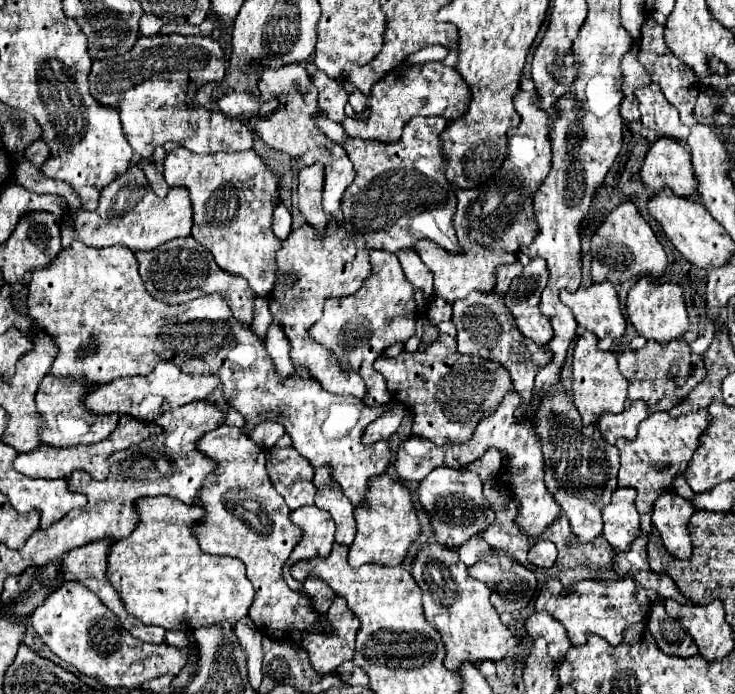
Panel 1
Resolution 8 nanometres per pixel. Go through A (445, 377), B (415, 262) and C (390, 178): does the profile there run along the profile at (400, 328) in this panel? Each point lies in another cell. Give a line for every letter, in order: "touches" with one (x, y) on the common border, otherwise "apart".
A: touches (382, 375)
B: touches (404, 272)
C: touches (342, 296)

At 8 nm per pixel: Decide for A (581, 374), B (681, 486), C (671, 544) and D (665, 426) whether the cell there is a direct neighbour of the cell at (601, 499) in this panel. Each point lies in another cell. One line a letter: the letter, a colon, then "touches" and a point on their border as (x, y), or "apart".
A: touches (577, 410)
B: apart
C: apart
D: touches (619, 463)

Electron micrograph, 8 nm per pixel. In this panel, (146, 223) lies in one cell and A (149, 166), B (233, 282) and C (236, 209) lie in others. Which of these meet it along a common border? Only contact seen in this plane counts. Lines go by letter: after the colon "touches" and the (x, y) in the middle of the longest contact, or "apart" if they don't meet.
A: touches (148, 182)
B: touches (170, 240)
C: touches (190, 203)

